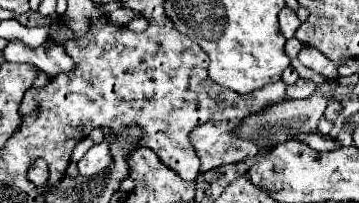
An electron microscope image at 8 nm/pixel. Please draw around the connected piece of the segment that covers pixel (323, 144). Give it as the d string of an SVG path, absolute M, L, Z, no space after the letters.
M311 132L311 134L297 134L295 140L305 142L307 146L311 146L311 148L317 150L317 152L329 152L329 150L335 150L335 148L337 148L337 142L335 142L335 140L325 138L325 136L321 136L321 134L313 134L313 132Z

